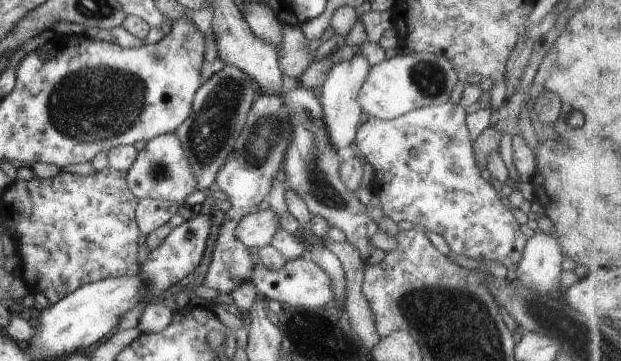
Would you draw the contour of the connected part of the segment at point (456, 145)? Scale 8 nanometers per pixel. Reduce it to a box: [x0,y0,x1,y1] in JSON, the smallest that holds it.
[355,100,527,272]

